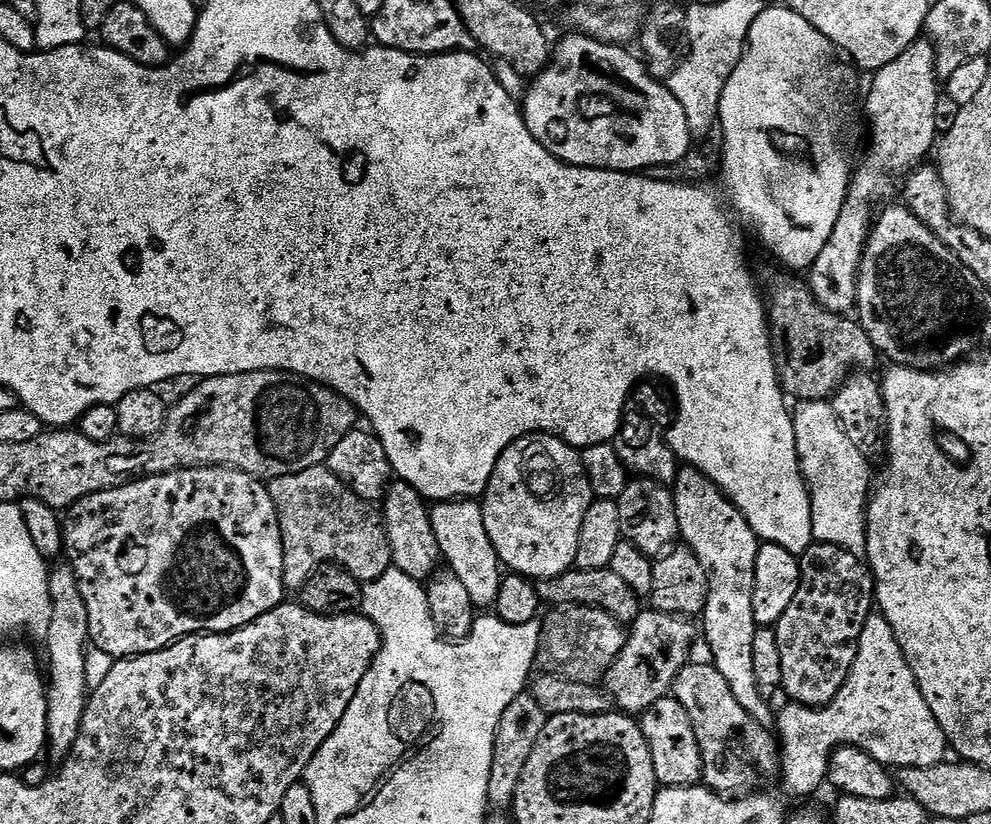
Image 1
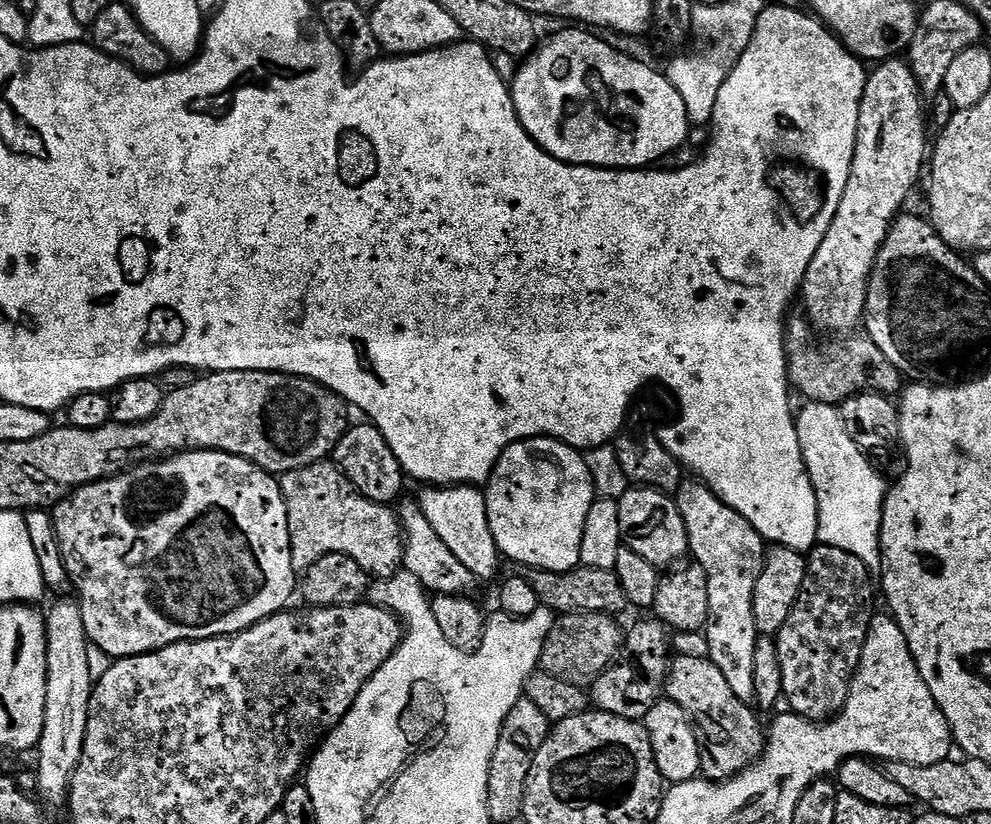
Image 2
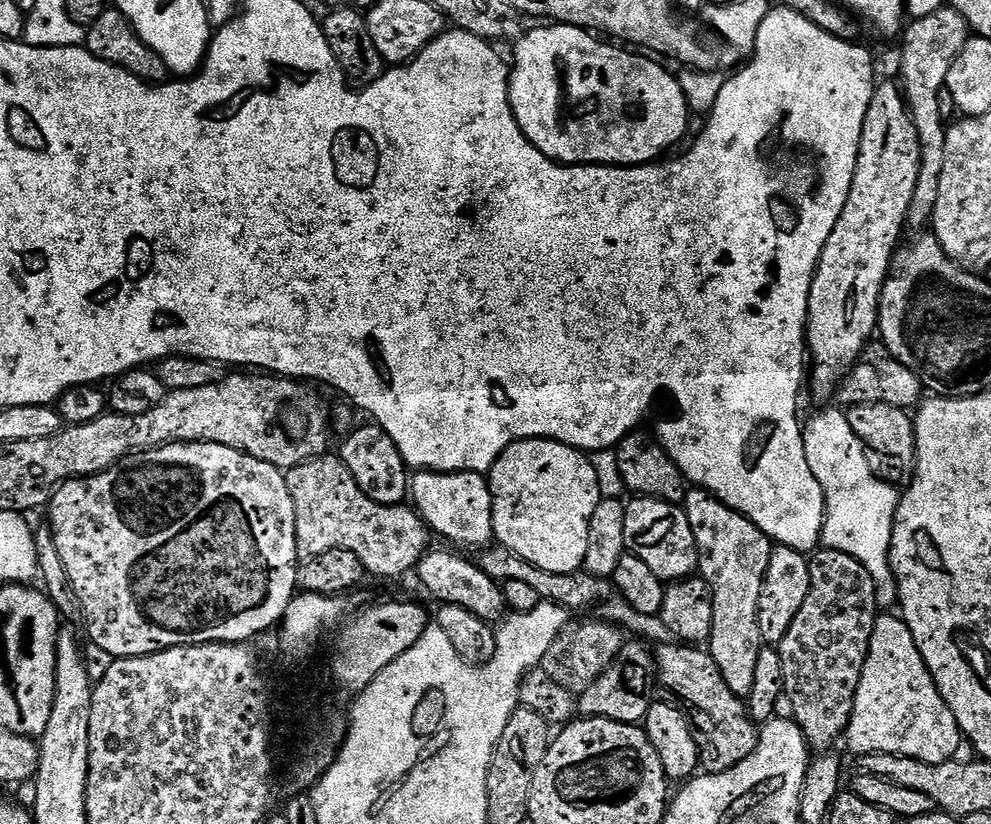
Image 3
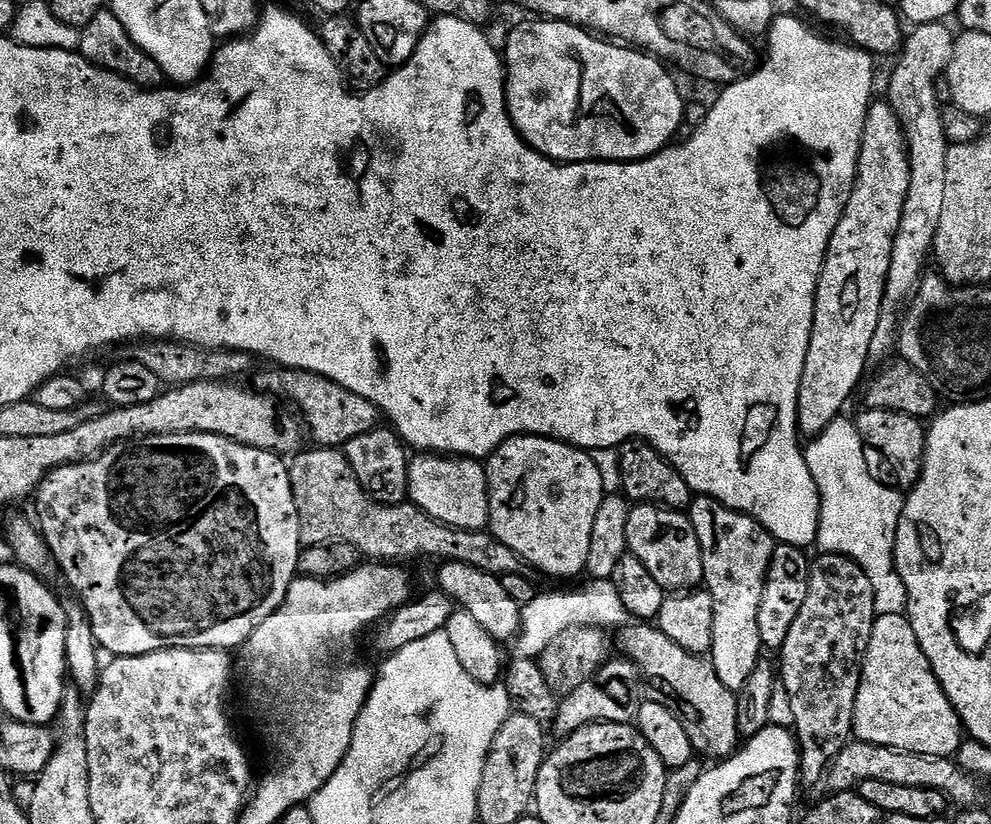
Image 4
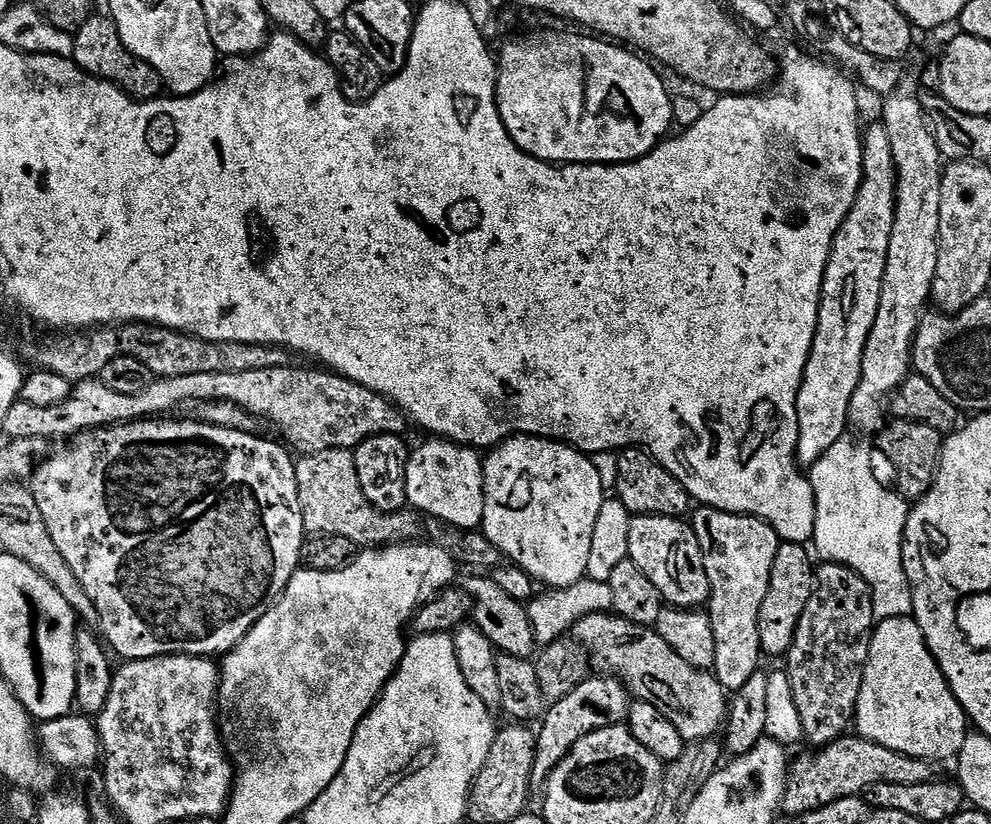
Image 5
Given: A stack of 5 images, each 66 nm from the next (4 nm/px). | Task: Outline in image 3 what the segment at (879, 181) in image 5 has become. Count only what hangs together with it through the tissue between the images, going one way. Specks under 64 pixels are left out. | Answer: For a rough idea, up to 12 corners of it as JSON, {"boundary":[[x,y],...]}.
{"boundary":[[877,83],[850,198],[810,286],[812,392],[877,335],[919,173],[901,85]]}

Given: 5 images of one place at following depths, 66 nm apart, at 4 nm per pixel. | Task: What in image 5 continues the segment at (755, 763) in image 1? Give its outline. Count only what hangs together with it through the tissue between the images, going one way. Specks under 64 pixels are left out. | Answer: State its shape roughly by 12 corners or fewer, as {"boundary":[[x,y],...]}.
{"boundary":[[586,614],[574,629],[597,673],[678,726],[723,729],[729,693],[655,627]]}

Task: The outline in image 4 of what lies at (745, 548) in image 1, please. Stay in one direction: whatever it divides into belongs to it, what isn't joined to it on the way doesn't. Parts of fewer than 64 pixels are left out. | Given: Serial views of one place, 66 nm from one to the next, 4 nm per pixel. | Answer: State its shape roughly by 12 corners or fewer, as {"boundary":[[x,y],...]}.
{"boundary":[[697,495],[686,515],[714,598],[710,659],[739,694],[762,659],[758,606],[777,541]]}

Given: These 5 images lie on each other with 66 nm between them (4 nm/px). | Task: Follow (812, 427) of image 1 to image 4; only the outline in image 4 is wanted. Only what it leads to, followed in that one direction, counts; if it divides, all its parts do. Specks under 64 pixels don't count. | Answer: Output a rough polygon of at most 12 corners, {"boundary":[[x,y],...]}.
{"boundary":[[851,419],[804,448],[819,551],[850,558],[877,616],[905,615],[905,497],[868,469]]}

